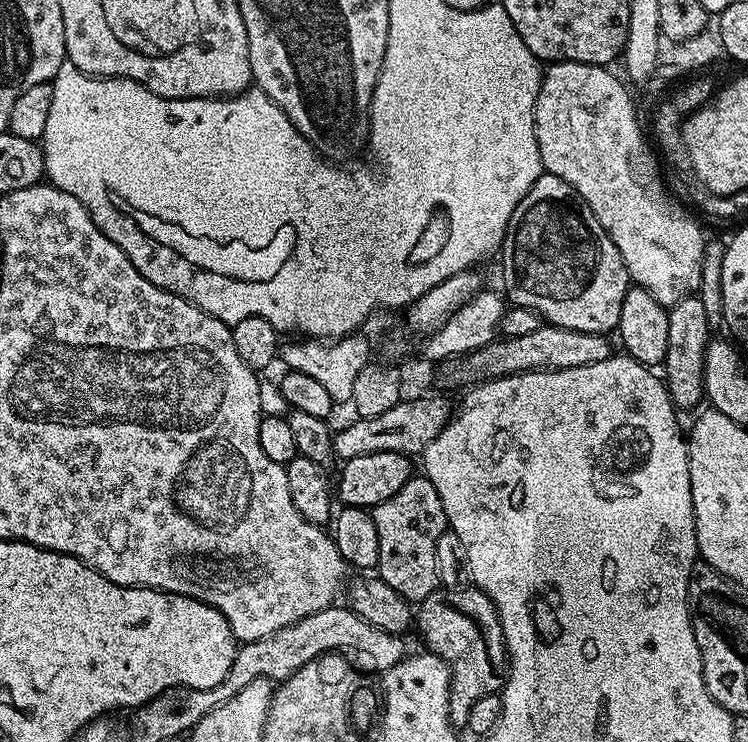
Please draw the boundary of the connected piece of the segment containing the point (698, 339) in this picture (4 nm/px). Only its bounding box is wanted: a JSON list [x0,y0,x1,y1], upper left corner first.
[662,294,710,409]

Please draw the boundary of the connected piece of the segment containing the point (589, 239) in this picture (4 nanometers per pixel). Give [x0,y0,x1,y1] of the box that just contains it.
[502,174,630,334]

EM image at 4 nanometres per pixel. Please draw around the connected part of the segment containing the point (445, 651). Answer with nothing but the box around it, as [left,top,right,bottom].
[414,586,508,725]

